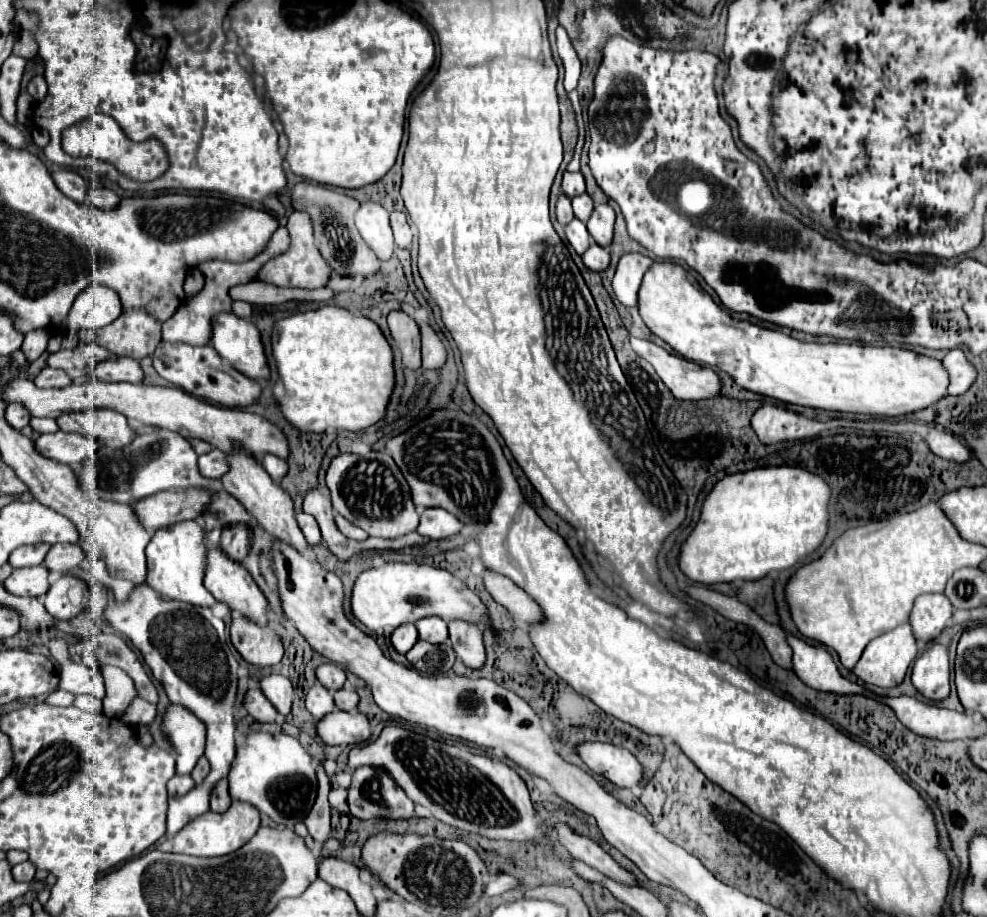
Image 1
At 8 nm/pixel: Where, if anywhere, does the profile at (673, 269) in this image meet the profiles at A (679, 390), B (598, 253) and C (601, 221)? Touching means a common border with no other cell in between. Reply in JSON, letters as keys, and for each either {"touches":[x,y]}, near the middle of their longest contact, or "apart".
{"A":{"touches":[696,362]},"B":"apart","C":"apart"}

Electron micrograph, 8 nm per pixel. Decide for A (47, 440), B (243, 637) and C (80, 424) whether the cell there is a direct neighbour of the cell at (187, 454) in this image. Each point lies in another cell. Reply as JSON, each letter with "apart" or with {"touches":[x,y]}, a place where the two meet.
{"A":{"touches":[89,458]},"B":"apart","C":{"touches":[121,448]}}

